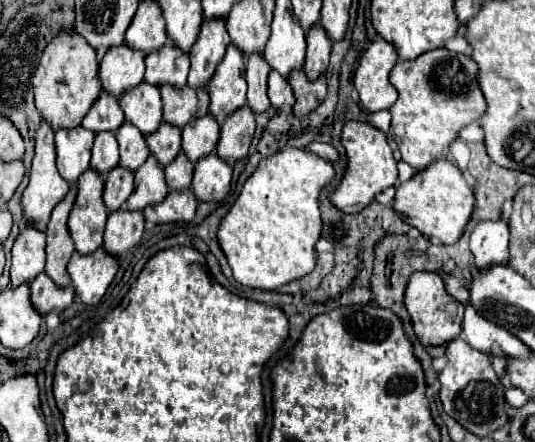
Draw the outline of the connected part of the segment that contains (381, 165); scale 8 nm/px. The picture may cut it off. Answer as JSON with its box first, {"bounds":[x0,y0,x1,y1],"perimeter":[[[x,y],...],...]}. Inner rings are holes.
{"bounds":[328,122,398,212],"perimeter":[[[346,122],[342,126],[342,134],[340,134],[342,146],[346,150],[346,172],[340,180],[340,184],[328,194],[328,200],[342,212],[358,212],[360,208],[368,206],[374,200],[374,194],[390,188],[396,184],[398,180],[398,170],[396,170],[396,160],[392,156],[392,148],[388,144],[386,134],[382,134],[380,130],[372,128],[366,122]]]}

